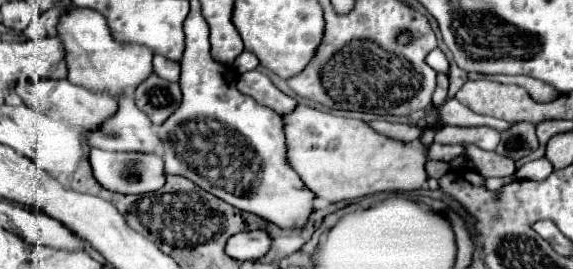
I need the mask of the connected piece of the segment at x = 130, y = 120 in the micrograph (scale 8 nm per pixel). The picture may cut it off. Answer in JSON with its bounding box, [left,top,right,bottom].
[85,93,161,153]

